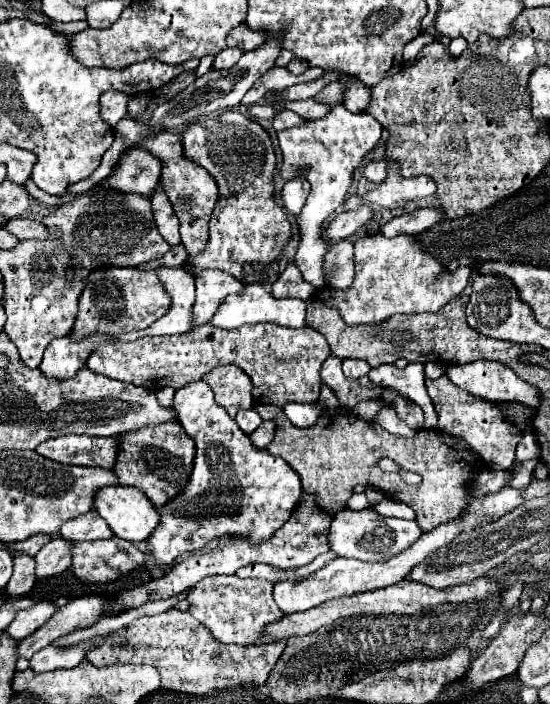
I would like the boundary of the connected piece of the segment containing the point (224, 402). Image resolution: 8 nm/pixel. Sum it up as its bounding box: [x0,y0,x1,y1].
[203,367,253,417]

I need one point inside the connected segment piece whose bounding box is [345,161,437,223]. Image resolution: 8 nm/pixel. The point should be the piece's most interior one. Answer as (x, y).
(395, 190)

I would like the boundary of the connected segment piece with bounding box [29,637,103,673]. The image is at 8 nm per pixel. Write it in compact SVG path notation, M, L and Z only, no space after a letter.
M97 637L93 641L85 641L79 645L71 645L71 647L45 647L39 653L33 655L33 659L29 661L29 667L35 673L43 673L43 671L55 671L55 669L73 669L77 667L83 659L85 659L85 649L91 647L93 643L99 643L103 637Z

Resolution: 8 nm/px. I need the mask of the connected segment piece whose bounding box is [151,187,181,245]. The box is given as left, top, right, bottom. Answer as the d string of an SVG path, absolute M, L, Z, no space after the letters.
M161 187L153 193L151 203L153 203L155 223L157 223L159 233L171 245L177 245L181 241L181 237L179 237L179 219L177 219L175 209L171 207L171 203L169 203L169 199L167 199L167 195L165 195L165 191Z

